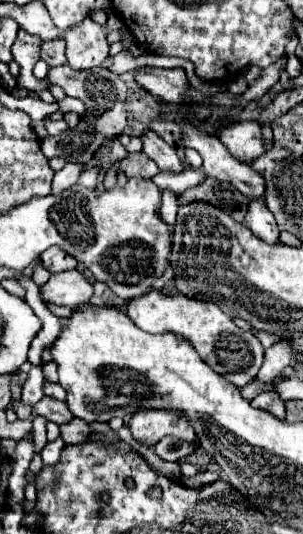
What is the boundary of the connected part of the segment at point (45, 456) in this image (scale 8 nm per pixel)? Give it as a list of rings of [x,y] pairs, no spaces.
[[[62,436],[56,438],[54,442],[48,442],[44,448],[42,448],[42,460],[44,464],[56,464],[56,460],[60,458],[60,450],[64,448],[64,440]]]

